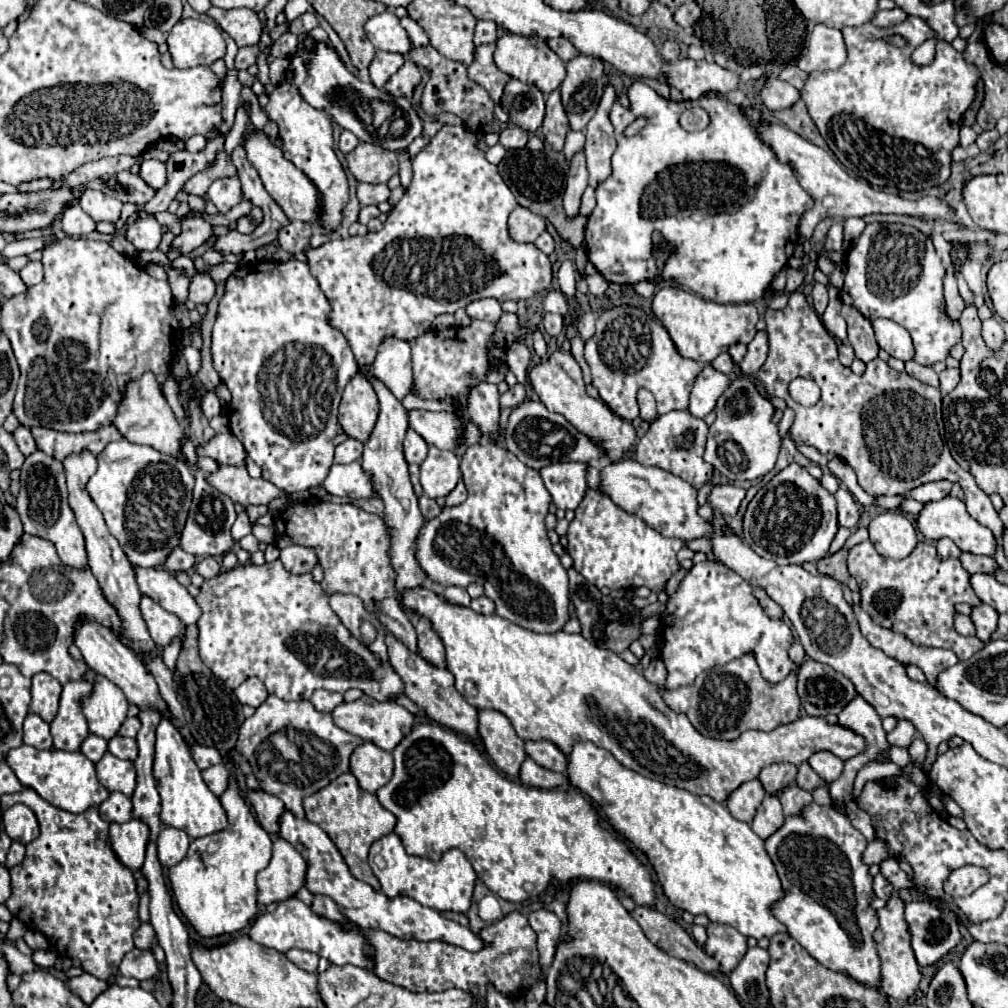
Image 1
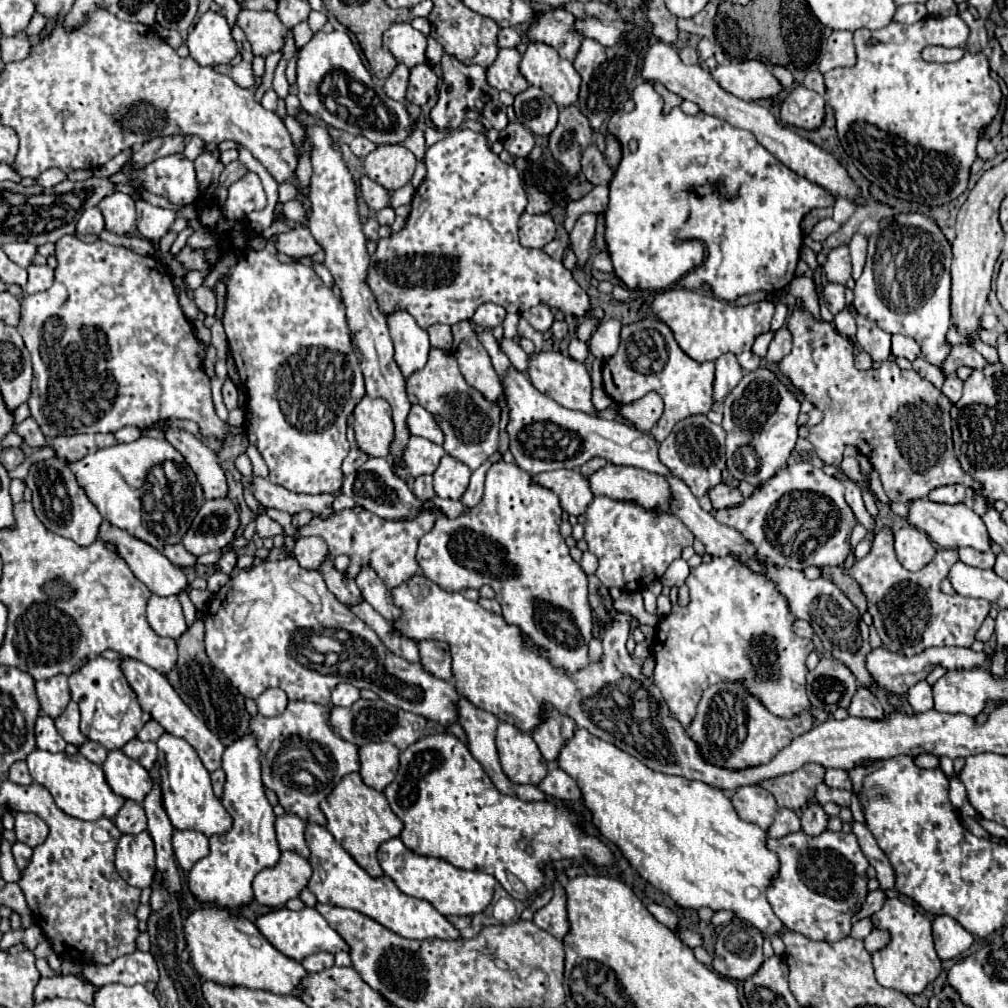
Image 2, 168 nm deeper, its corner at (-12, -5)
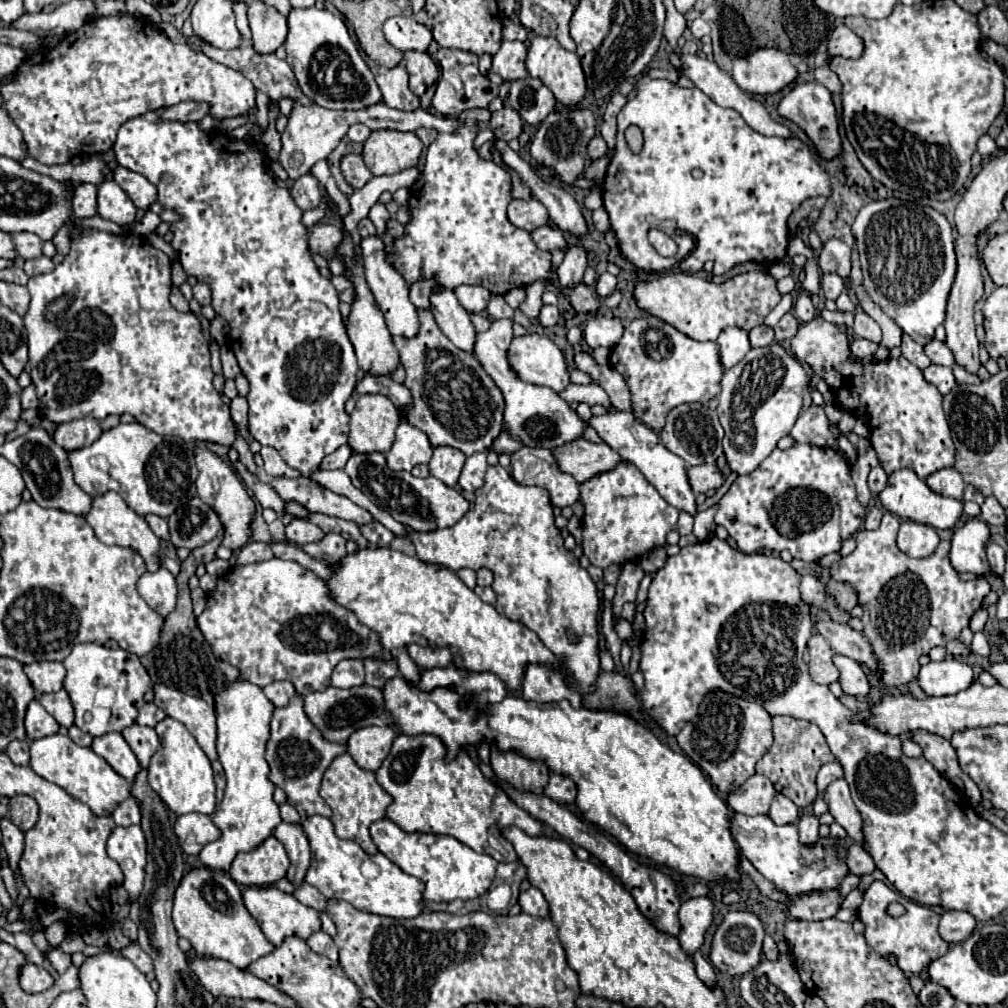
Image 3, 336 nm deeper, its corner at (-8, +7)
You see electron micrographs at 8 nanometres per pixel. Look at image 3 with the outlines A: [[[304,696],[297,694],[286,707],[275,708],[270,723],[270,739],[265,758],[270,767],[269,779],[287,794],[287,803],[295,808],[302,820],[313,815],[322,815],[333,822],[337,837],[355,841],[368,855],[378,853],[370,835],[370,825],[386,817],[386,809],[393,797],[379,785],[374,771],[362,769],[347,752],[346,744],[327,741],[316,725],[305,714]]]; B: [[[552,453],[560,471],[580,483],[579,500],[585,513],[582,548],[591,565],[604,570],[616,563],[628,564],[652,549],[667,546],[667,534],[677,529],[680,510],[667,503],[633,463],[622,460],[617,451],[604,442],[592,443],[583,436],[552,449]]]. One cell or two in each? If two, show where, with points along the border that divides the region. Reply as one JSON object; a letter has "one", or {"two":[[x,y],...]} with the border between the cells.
{"A":{"two":[[346,752],[339,754],[326,767],[318,788],[318,793],[331,810],[330,818]]},"B":{"two":[[622,460],[612,468],[593,475],[580,483]]}}

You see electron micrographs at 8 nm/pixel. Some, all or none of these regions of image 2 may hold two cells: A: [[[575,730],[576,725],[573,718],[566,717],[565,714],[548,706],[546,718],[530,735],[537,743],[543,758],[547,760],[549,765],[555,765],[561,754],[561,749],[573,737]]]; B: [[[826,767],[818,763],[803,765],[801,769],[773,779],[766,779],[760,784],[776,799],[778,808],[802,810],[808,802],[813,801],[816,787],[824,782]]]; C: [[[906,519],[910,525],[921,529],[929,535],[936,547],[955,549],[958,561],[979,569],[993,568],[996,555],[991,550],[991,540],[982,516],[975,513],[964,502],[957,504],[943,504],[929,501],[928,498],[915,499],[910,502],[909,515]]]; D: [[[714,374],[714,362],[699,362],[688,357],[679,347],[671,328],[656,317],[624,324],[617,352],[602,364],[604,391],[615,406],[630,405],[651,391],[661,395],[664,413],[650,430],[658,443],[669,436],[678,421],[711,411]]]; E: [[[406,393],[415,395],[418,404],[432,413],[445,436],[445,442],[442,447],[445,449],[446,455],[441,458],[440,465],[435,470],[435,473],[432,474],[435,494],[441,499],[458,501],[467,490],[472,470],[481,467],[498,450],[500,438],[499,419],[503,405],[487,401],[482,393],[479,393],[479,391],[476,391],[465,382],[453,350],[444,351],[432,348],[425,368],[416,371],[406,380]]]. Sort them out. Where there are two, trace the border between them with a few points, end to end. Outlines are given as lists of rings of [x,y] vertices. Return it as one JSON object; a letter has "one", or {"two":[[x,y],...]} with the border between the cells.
{"A":"one","B":"one","C":{"two":[[955,549],[961,546],[971,546],[981,552],[991,552]]},"D":"one","E":{"two":[[446,454],[461,460],[472,469]]}}

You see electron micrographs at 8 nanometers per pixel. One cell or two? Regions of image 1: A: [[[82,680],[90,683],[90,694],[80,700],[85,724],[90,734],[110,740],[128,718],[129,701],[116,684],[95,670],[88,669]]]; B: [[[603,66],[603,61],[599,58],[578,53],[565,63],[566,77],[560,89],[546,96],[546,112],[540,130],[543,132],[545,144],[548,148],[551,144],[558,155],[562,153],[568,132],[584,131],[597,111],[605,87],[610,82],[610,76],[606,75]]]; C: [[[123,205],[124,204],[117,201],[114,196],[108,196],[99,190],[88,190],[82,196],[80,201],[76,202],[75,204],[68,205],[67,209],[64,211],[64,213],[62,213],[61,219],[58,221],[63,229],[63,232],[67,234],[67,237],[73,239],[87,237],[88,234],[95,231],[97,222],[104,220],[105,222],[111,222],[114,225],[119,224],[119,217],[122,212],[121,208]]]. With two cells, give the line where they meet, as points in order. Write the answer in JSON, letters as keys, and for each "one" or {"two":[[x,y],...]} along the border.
{"A":"one","B":{"two":[[560,89],[559,94],[570,129]]},"C":{"two":[[78,202],[86,212],[96,222]]}}

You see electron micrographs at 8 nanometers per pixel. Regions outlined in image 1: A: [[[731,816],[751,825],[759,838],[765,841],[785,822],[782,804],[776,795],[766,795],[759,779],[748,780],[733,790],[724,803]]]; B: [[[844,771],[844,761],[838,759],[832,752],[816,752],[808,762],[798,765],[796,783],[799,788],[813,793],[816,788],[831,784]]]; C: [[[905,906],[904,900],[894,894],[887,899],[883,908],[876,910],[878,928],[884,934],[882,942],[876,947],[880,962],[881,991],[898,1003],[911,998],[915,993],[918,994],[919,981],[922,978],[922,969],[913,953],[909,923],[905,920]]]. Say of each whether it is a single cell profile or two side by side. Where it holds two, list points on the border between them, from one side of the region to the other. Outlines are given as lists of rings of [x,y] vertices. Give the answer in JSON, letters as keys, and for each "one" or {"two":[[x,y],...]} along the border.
{"A":{"two":[[765,794],[755,810],[751,824]]},"B":{"two":[[808,762],[808,765],[826,782]]},"C":"one"}

